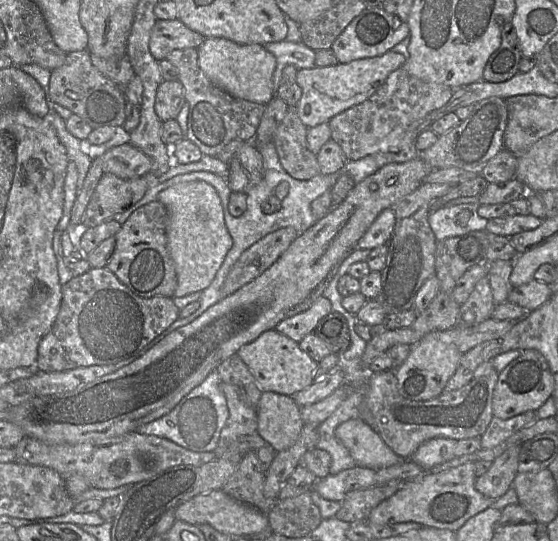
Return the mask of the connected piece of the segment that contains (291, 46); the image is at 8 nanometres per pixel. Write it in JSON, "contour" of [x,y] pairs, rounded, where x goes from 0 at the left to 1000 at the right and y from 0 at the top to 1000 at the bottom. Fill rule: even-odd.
{"contour":[[[516,74],[478,79],[471,89],[495,109],[495,126],[489,137],[489,181],[500,159],[507,129],[523,120],[536,128],[552,128],[565,122],[565,94],[541,78],[530,79]]]}

